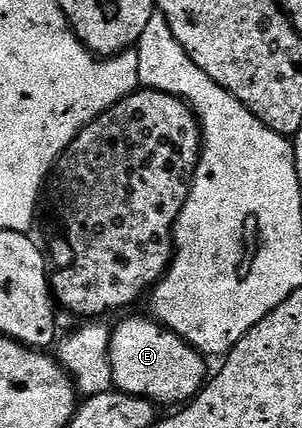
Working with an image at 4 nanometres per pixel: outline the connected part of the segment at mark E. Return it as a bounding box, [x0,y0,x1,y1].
[110,318,206,404]

